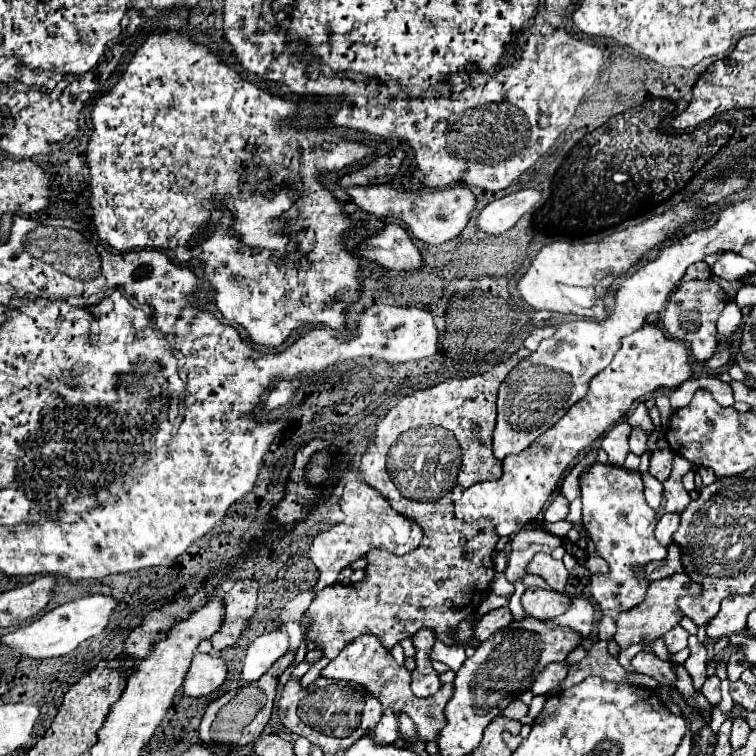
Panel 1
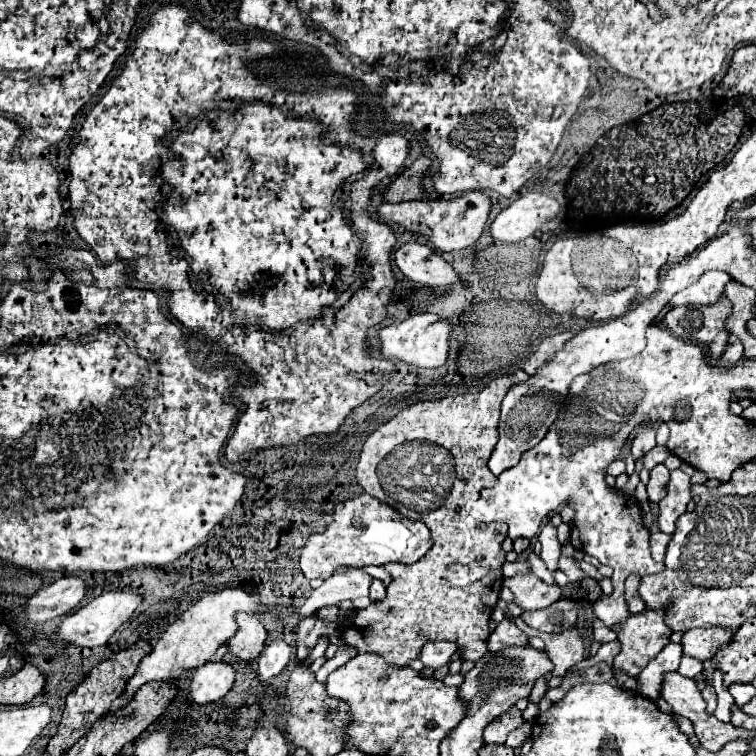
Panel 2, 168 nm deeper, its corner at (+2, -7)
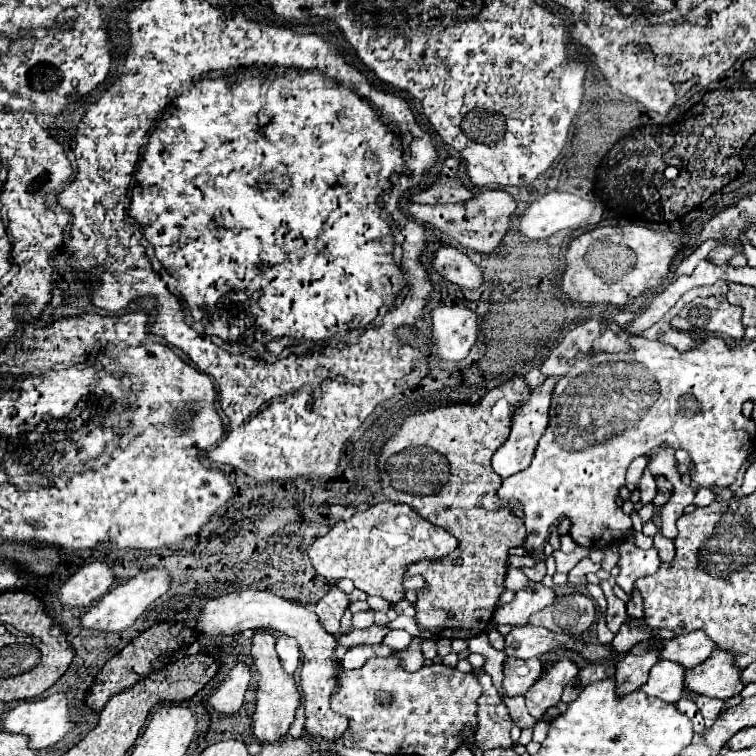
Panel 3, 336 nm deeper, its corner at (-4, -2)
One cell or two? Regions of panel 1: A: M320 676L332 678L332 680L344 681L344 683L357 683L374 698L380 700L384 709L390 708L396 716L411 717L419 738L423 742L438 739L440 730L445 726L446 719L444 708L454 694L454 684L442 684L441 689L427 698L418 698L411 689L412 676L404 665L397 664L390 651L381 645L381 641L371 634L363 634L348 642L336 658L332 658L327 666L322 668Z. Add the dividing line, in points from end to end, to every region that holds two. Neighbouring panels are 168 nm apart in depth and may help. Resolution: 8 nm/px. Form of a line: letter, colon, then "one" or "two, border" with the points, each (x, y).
A: one

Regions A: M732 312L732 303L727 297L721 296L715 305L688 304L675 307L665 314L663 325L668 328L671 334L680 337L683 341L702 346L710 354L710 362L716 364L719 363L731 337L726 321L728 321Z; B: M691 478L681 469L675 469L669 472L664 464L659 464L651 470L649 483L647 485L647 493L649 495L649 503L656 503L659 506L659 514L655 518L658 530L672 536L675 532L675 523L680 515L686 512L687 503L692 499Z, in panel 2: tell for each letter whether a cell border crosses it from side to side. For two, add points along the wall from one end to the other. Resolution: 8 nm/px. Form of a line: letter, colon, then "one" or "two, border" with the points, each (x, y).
A: one
B: two, border (670, 472), (665, 493), (658, 503)

